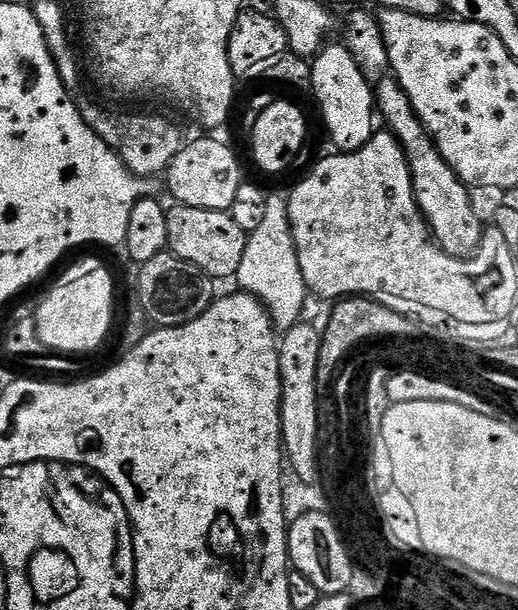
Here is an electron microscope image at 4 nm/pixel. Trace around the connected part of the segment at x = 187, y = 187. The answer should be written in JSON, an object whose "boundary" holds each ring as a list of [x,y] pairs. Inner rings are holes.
{"boundary":[[[192,140],[181,147],[180,152],[170,162],[166,173],[168,188],[172,191],[173,201],[176,204],[194,206],[198,210],[218,210],[219,212],[231,212],[234,206],[234,198],[238,195],[238,186],[242,183],[240,176],[240,160],[232,153],[228,144],[220,140]]]}

